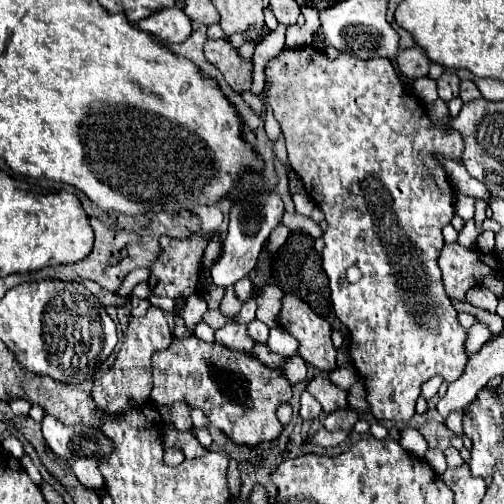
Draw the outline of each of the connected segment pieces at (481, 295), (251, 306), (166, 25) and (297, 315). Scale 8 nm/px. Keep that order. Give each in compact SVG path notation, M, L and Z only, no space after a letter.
M476 286L472 288L470 292L466 292L466 300L472 304L472 306L478 306L478 308L484 308L484 310L490 310L490 312L496 312L496 304L498 304L498 298L482 288L482 286Z
M248 300L242 304L242 310L234 316L234 322L236 324L250 324L256 320L256 304L254 300Z
M170 8L170 10L158 10L152 16L144 18L138 22L140 30L156 36L158 40L170 44L170 42L184 42L192 28L190 20L180 8Z
M284 294L278 326L298 340L298 354L306 364L322 372L336 368L336 348L332 344L332 326L318 316L306 302L294 294Z

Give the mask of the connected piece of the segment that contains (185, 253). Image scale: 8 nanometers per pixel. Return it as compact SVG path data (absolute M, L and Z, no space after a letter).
M190 236L190 238L160 238L162 254L152 266L156 276L156 296L184 296L188 298L196 290L198 270L202 252L208 244L208 238Z

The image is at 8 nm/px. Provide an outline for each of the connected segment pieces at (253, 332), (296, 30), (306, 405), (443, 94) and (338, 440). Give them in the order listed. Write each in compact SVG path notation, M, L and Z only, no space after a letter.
M254 322L248 326L248 336L258 342L258 344L266 344L268 340L268 326L264 322Z
M302 6L302 14L304 14L305 24L288 27L284 46L290 46L290 48L310 46L312 40L314 40L314 34L320 30L320 20L318 20L316 8Z
M304 390L302 396L300 396L300 416L304 420L308 420L308 418L318 418L320 412L322 412L322 408L320 408L318 400Z
M446 70L440 78L438 78L438 96L442 100L452 100L458 96L458 86L460 86L460 78L456 76L454 70Z
M322 428L322 430L316 432L316 436L314 436L314 444L316 444L316 446L322 446L322 448L334 448L334 446L346 442L348 436L350 436L350 432L342 432L342 430L328 432L326 428Z

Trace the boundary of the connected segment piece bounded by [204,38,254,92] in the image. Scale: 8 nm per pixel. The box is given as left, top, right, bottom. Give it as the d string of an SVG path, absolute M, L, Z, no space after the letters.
M224 38L220 40L208 40L204 44L204 52L208 62L212 62L214 66L218 66L224 76L226 82L236 90L236 92L244 92L252 88L252 70L254 70L254 62L252 60L244 60L240 56L240 52Z

